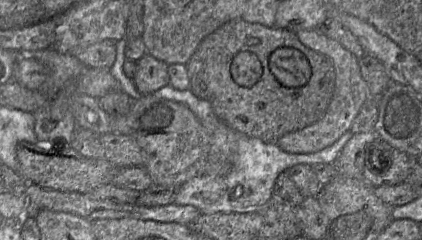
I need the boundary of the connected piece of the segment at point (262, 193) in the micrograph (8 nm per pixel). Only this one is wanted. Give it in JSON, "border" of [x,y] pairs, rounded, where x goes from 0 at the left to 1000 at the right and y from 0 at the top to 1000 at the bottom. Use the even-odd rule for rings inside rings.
{"border":[[[827,542],[784,608],[737,642],[690,642],[666,625],[656,596],[564,558],[557,683],[536,729],[476,729],[419,783],[412,846],[453,854],[479,892],[609,883],[647,821],[656,738],[699,688],[789,683],[810,617],[839,558]]]}

